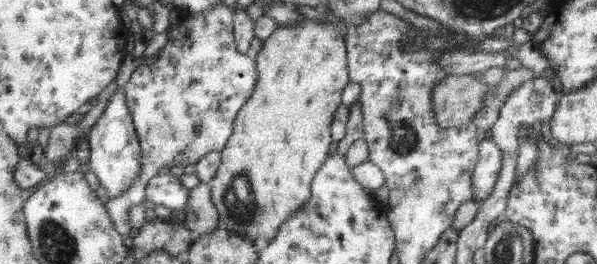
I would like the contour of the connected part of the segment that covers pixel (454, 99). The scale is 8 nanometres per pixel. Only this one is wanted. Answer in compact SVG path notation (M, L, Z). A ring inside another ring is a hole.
M448 75L434 89L434 111L443 128L469 126L484 107L488 86L474 75Z

